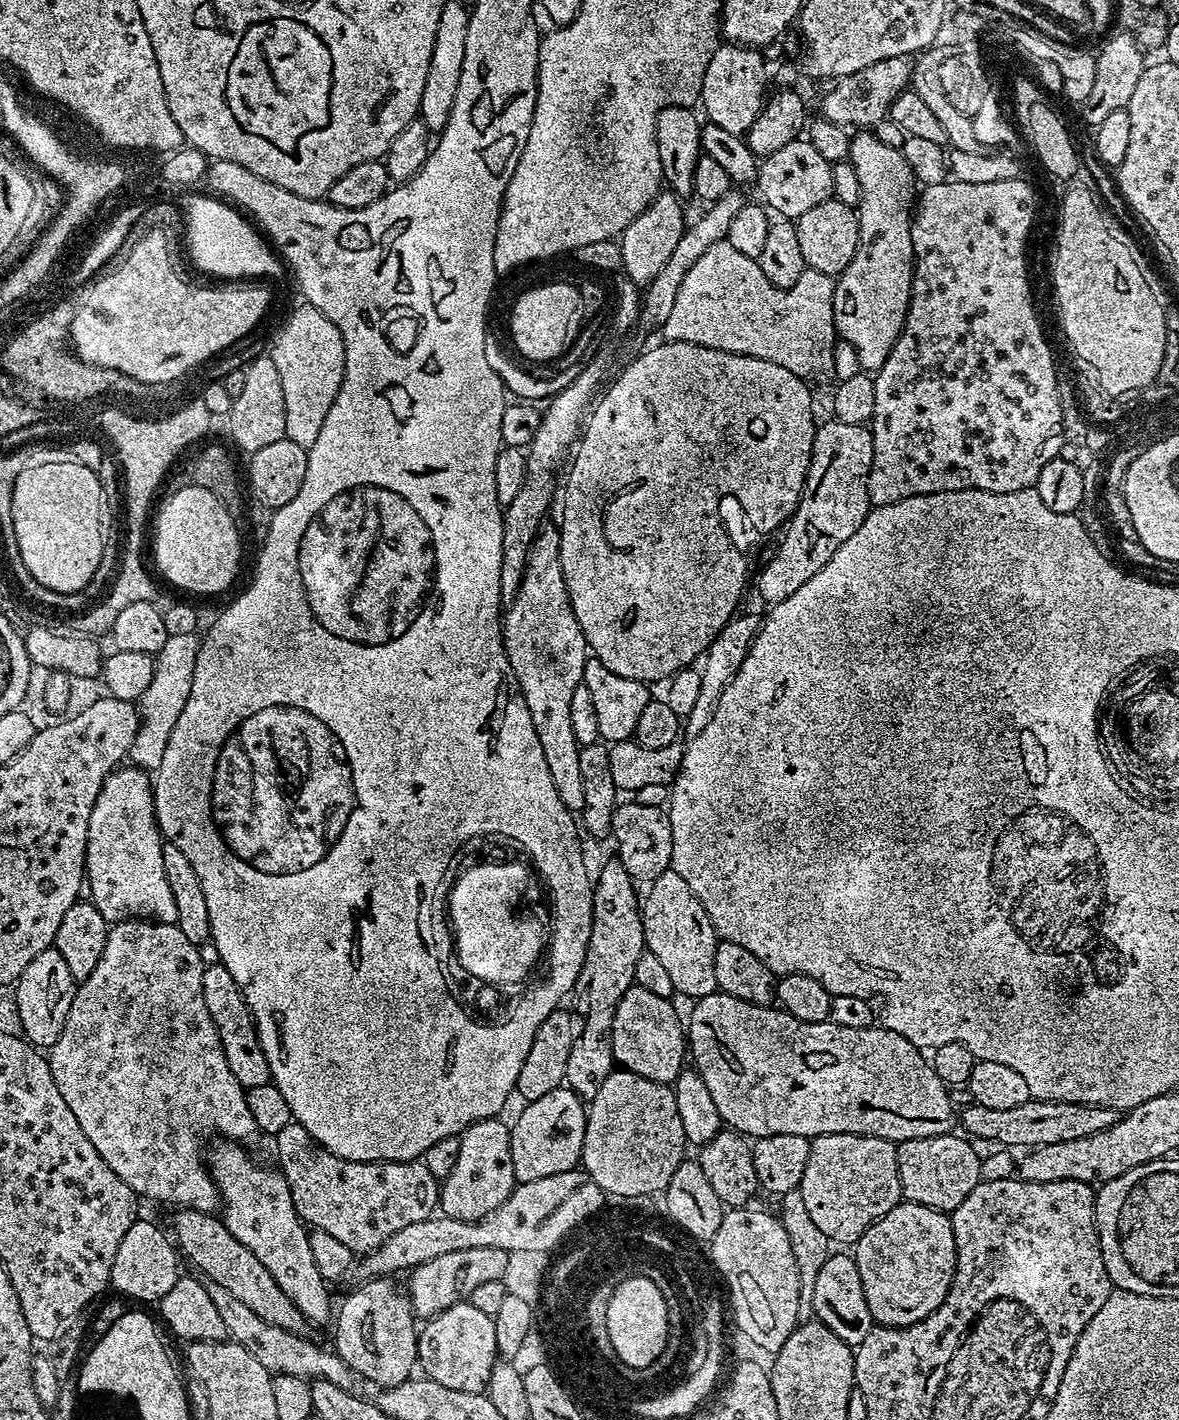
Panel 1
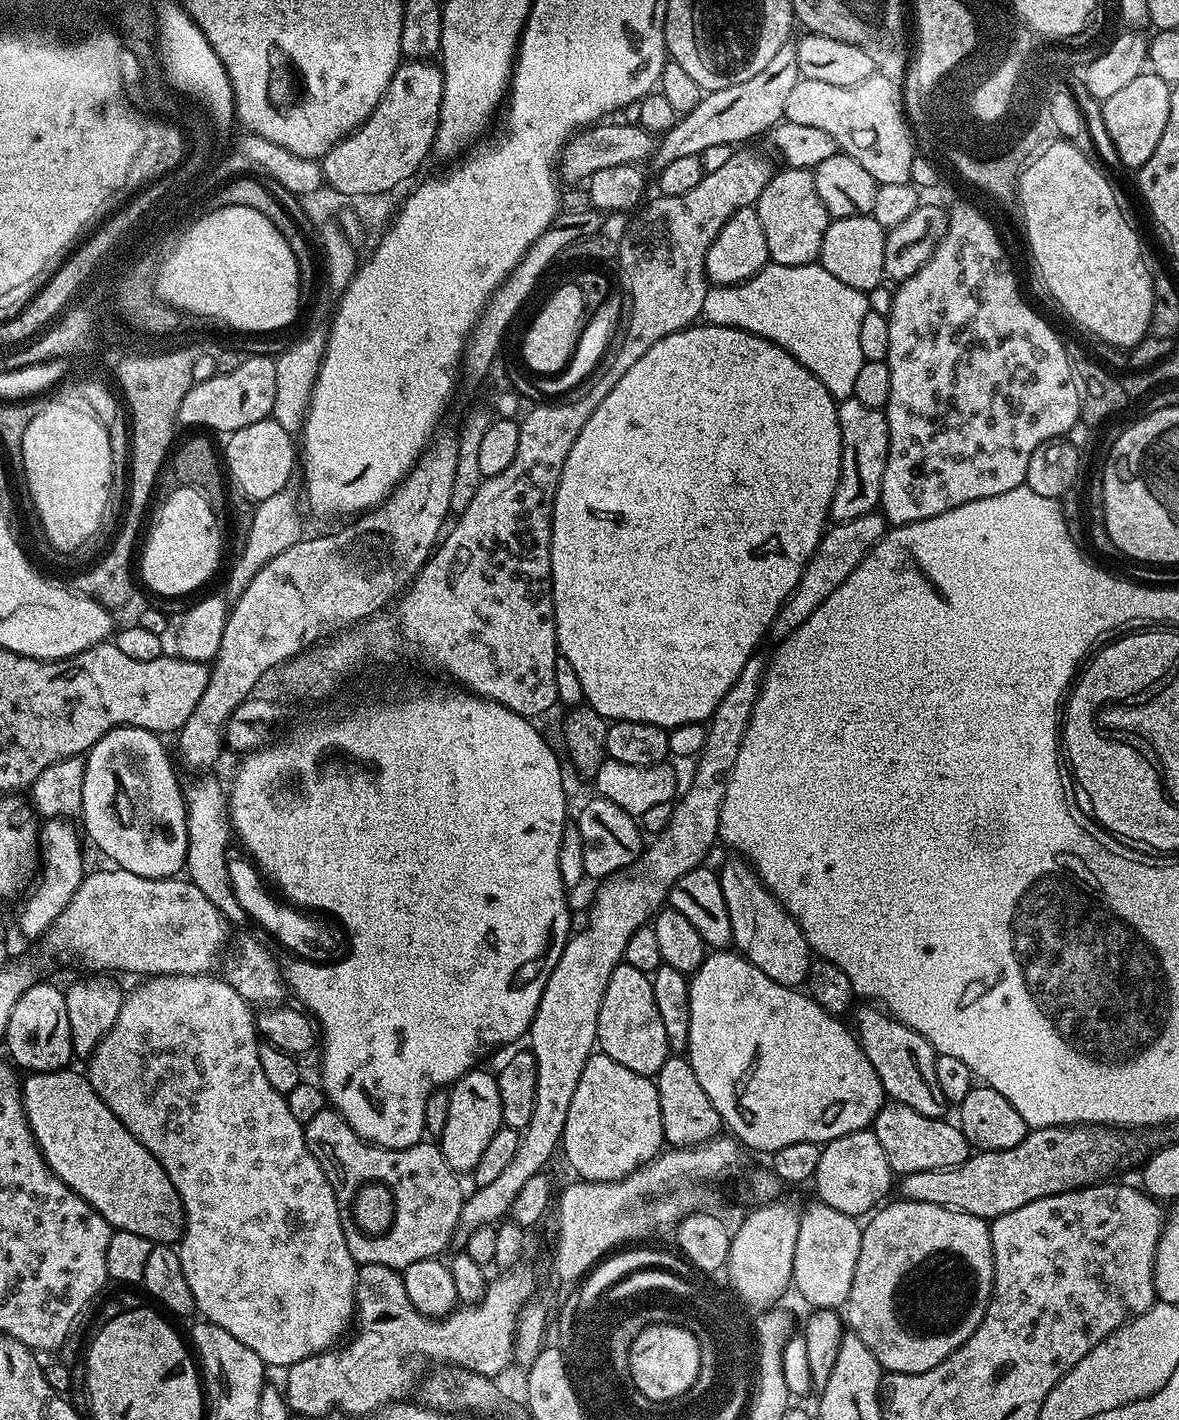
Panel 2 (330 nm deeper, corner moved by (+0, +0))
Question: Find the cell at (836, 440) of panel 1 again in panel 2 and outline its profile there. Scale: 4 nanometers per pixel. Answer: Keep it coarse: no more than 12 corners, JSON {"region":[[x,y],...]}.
{"region":[[854,398],[838,404],[842,466],[836,522],[879,505],[888,417]]}

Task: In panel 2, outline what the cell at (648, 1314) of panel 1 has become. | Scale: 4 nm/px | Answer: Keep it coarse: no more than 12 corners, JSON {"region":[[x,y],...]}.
{"region":[[648,1324],[629,1372],[652,1400],[699,1378],[699,1346],[680,1325]]}

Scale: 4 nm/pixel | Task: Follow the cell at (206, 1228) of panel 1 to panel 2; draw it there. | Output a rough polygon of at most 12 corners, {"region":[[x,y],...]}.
{"region":[[33,1072],[44,1161],[112,1229],[175,1245],[184,1207],[87,1075]]}

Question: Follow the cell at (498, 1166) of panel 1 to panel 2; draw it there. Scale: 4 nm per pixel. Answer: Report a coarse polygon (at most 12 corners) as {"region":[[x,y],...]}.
{"region":[[473,1068],[451,1085],[440,1152],[475,1170],[502,1126],[496,1076]]}

